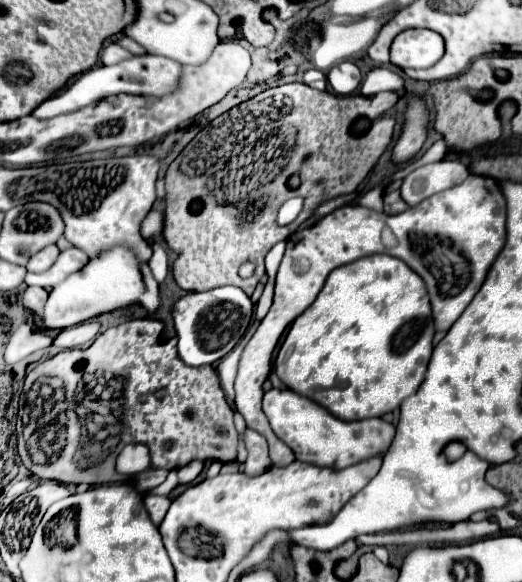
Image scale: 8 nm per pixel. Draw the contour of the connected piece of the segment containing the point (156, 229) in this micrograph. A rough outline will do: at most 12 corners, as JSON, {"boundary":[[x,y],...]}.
{"boundary":[[152,207],[140,227],[142,239],[162,233],[164,215]]}

